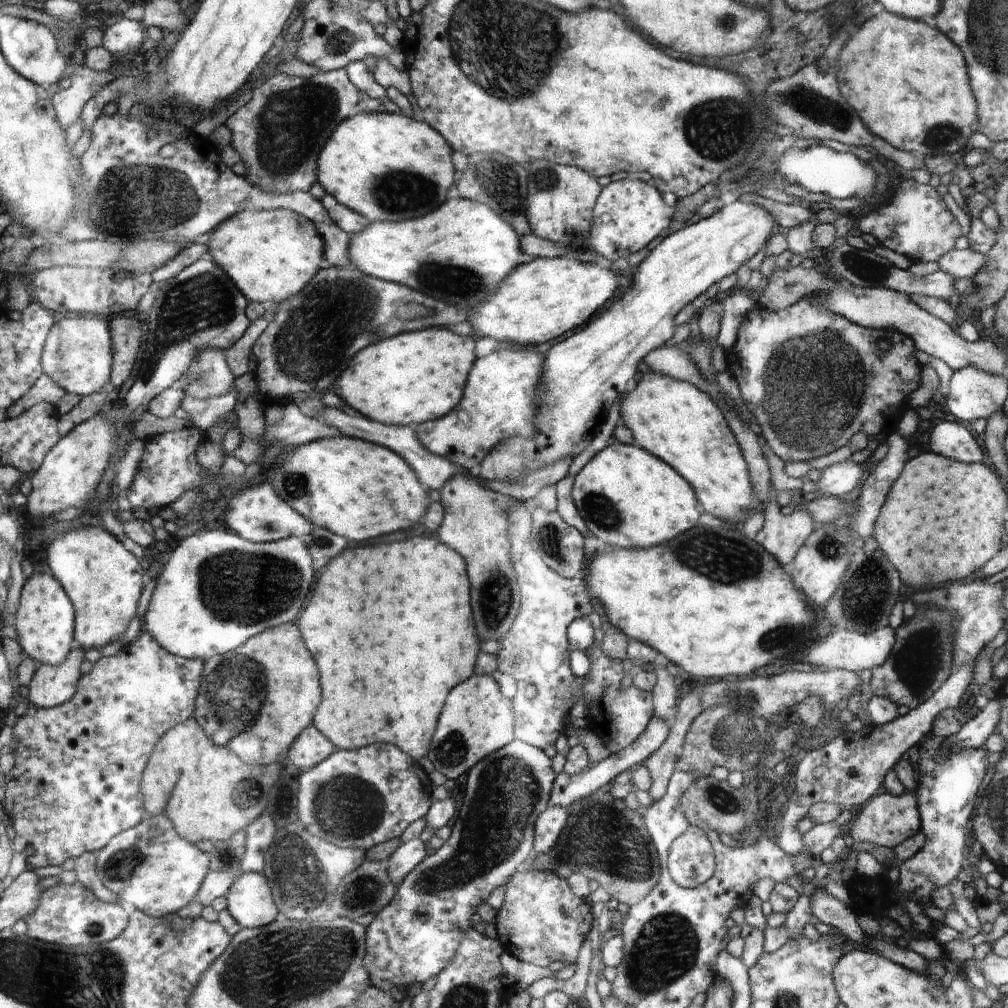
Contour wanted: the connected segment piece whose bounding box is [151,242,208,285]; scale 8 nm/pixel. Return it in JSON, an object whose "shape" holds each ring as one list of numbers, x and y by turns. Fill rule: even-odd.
{"shape":[[194,242,180,249,166,264,162,264,151,277,158,285,172,280,183,268,190,266,198,259,208,255,207,246,203,242]]}

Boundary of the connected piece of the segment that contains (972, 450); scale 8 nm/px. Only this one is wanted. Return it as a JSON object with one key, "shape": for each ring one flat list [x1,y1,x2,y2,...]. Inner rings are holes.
{"shape":[[942,422,932,432,931,449,936,454,963,462,982,463,982,450,972,434,960,423]]}

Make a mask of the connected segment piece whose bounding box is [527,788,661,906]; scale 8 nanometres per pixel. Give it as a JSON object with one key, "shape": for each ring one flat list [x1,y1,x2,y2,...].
{"shape":[[608,788,594,791,586,799,579,800,574,806,567,808,568,818,555,846,545,853,536,853,528,865,528,871,556,873,567,879,571,874,580,873,588,880,596,880,613,899,629,906,642,902,643,898,656,886,661,873,659,856,648,827,644,822,644,810,626,808,624,801,615,799]]}

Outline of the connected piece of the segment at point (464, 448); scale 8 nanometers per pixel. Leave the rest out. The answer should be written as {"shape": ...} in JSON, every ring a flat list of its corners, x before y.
{"shape":[[506,346,488,354,486,358,480,357,480,364,476,364,476,372,472,372,472,384,468,384,468,396,464,397,464,404,460,404,460,408,456,408,456,412,452,412,452,416,445,416,442,419,436,419,433,421,428,421,427,423,420,423,413,425,416,436,420,440,422,446,428,449,431,453,440,455,449,461,452,461,458,468,462,469,464,472,475,472,482,460,486,458,486,454,489,452,494,452,498,442,502,440,507,440,507,438,515,438,516,435,521,436,522,438,528,438,531,435,532,431,535,431,534,418,538,415,539,406,536,404,536,390,540,390,540,386,543,384,543,380,546,379,542,376,542,356,538,354,540,348,533,348,531,352,526,352,526,348,520,347,510,347]]}

